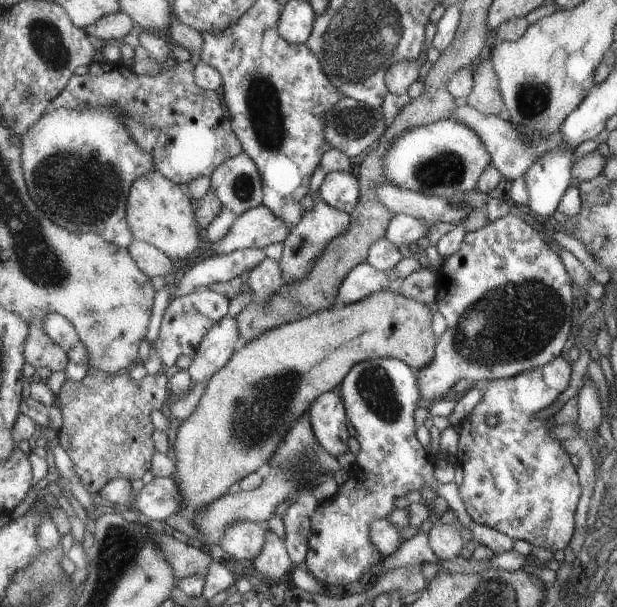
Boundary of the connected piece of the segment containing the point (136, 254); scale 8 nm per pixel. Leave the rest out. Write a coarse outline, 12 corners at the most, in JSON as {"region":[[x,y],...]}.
{"region":[[144,241],[128,250],[151,278],[170,279],[179,265],[165,252]]}

